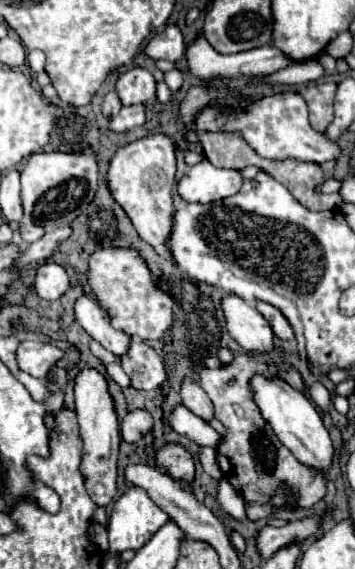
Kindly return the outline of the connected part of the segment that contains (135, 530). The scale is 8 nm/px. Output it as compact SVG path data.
M131 487L131 489L127 489L127 491L115 501L113 511L111 511L111 515L109 515L109 525L107 525L109 551L111 551L111 553L121 553L121 551L125 551L125 549L139 551L167 521L169 521L169 515L167 515L163 509L159 509L141 487Z

